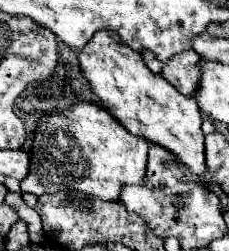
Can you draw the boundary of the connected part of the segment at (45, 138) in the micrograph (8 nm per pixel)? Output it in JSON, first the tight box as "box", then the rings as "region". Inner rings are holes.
{"box":[20,101,148,201],"region":[[[74,101],[36,121],[30,171],[22,179],[20,191],[42,195],[74,189],[104,201],[118,201],[124,183],[144,183],[146,151],[148,143],[130,135],[106,109],[88,101]]]}

